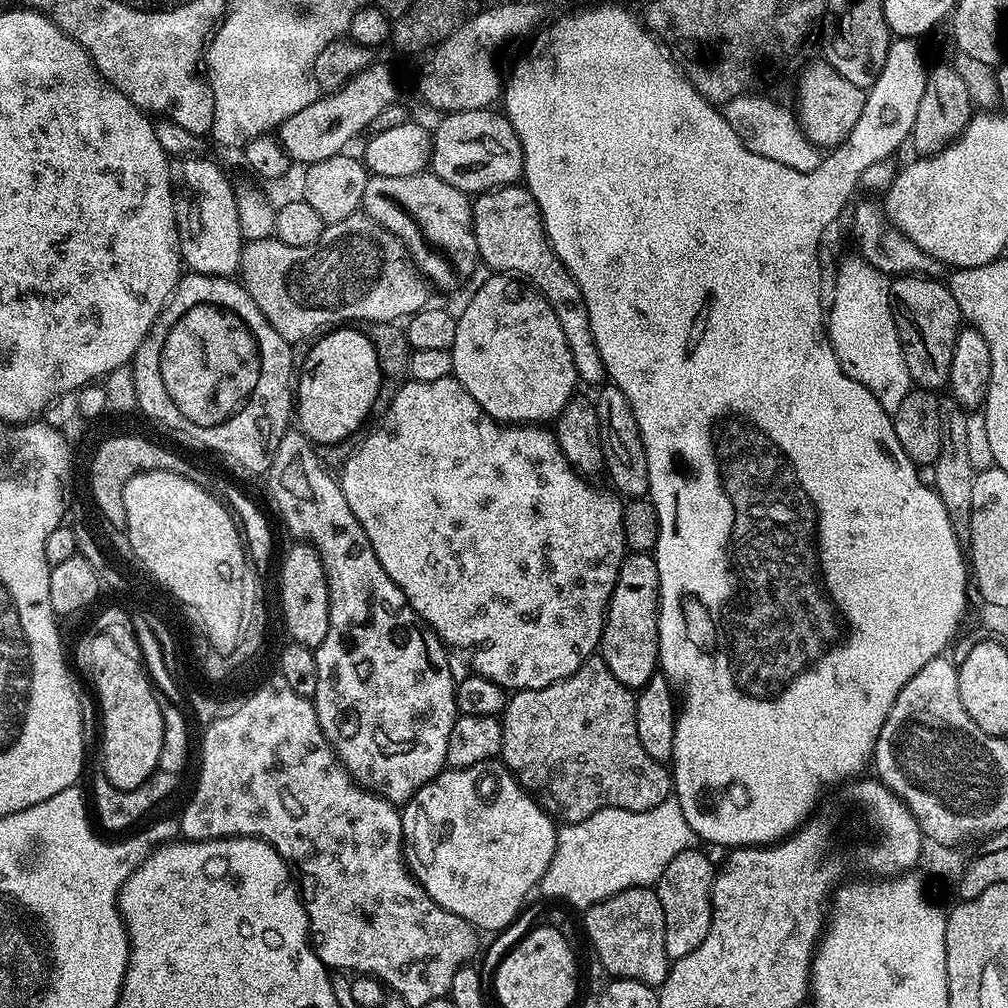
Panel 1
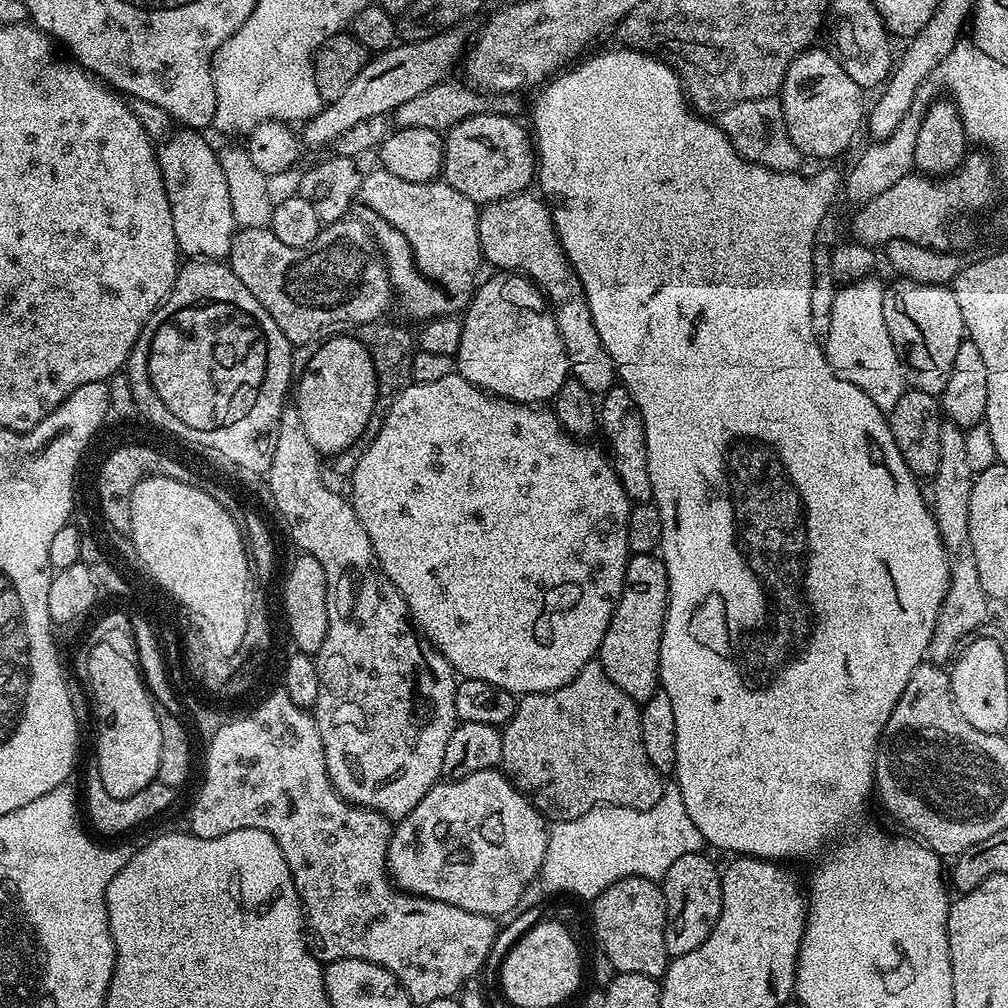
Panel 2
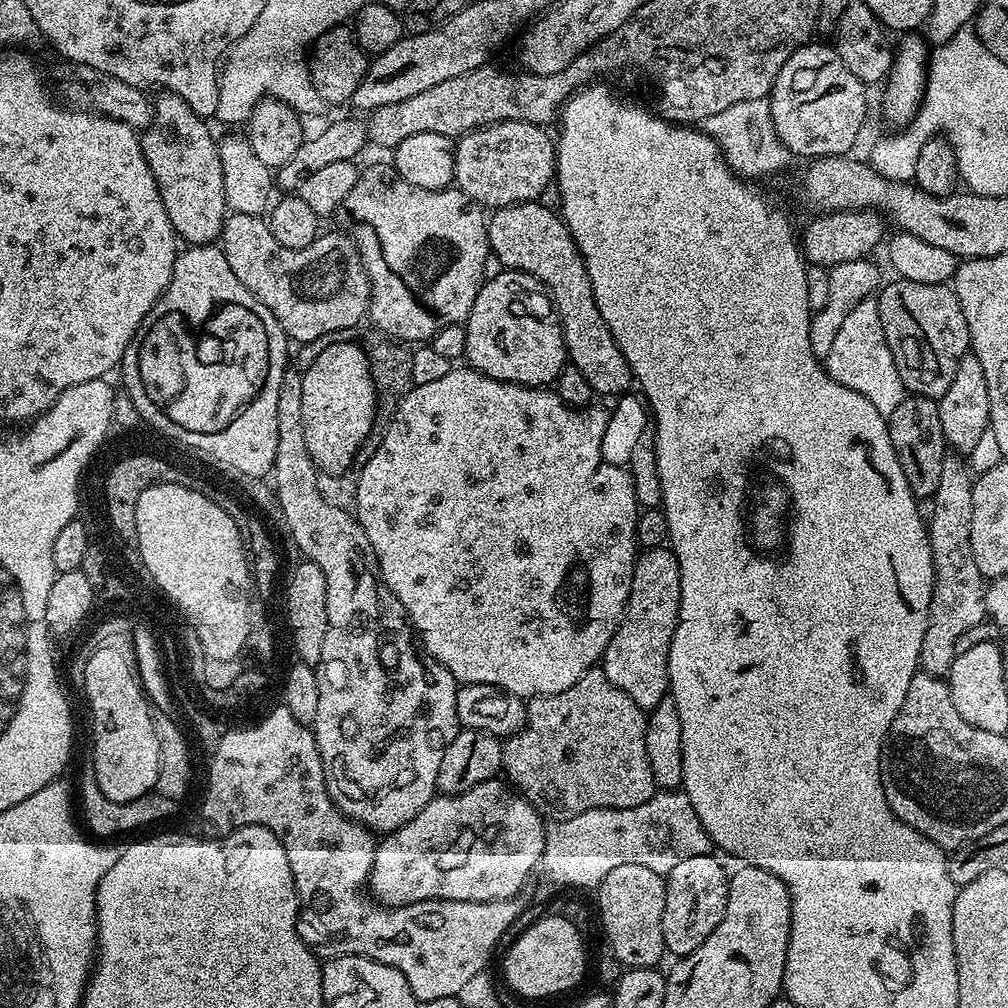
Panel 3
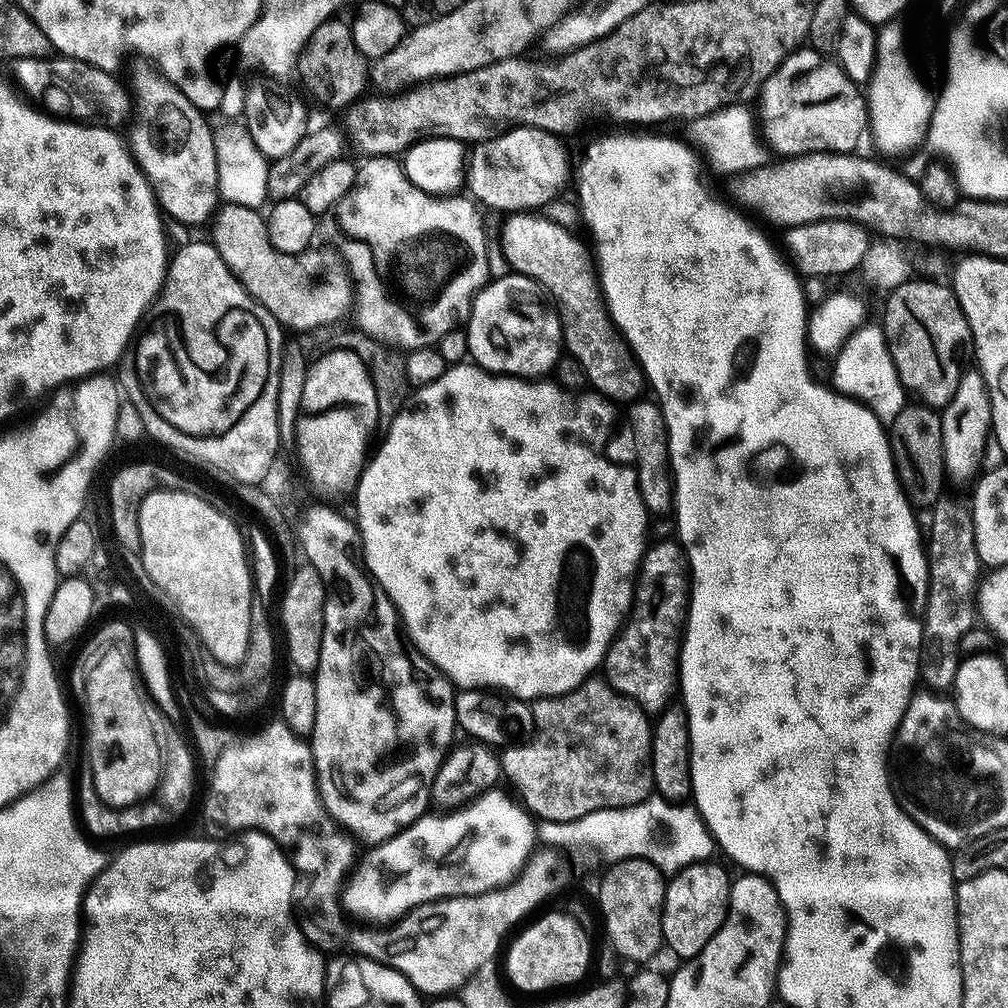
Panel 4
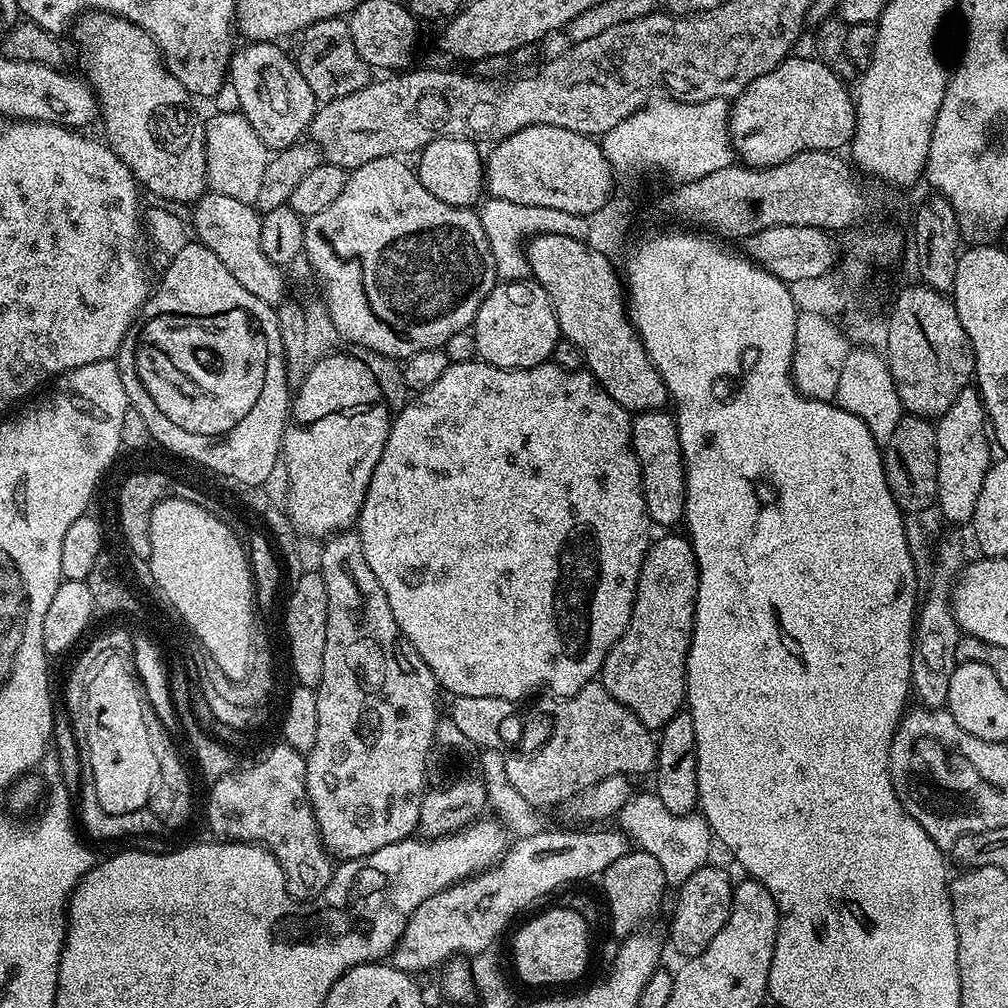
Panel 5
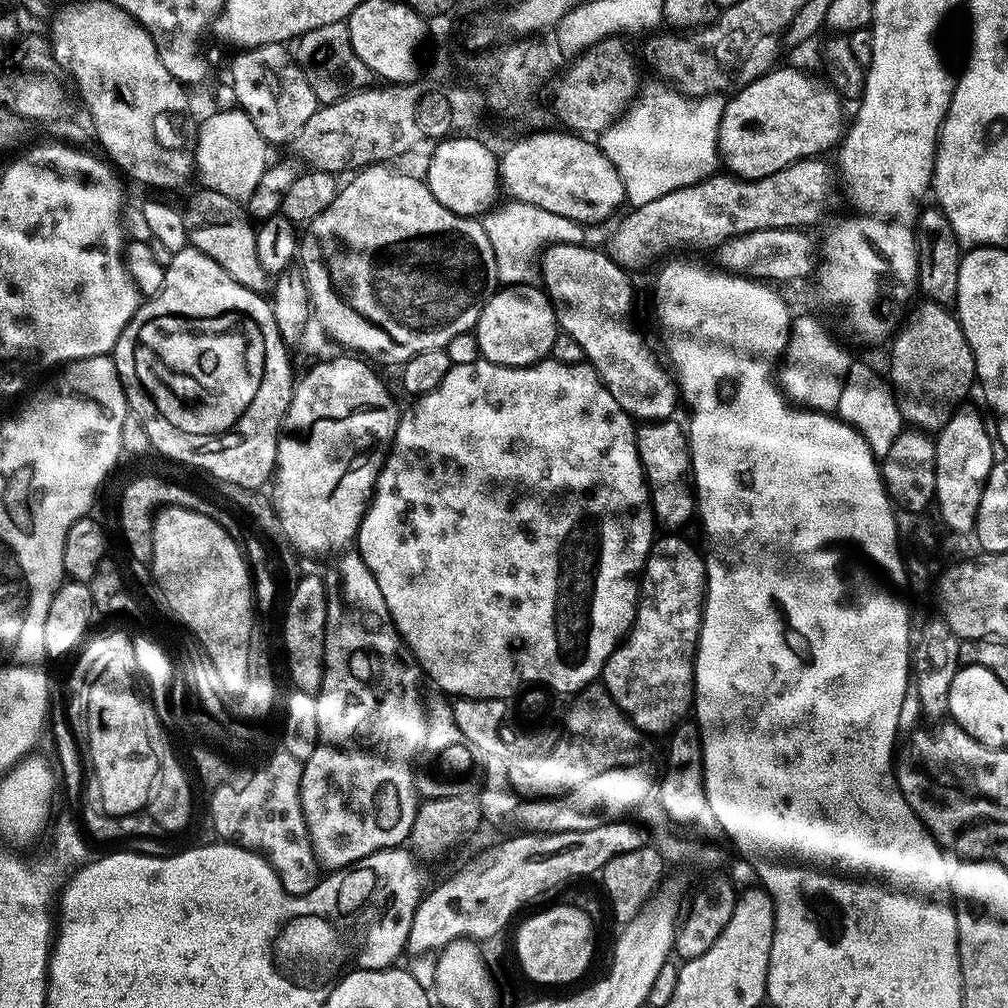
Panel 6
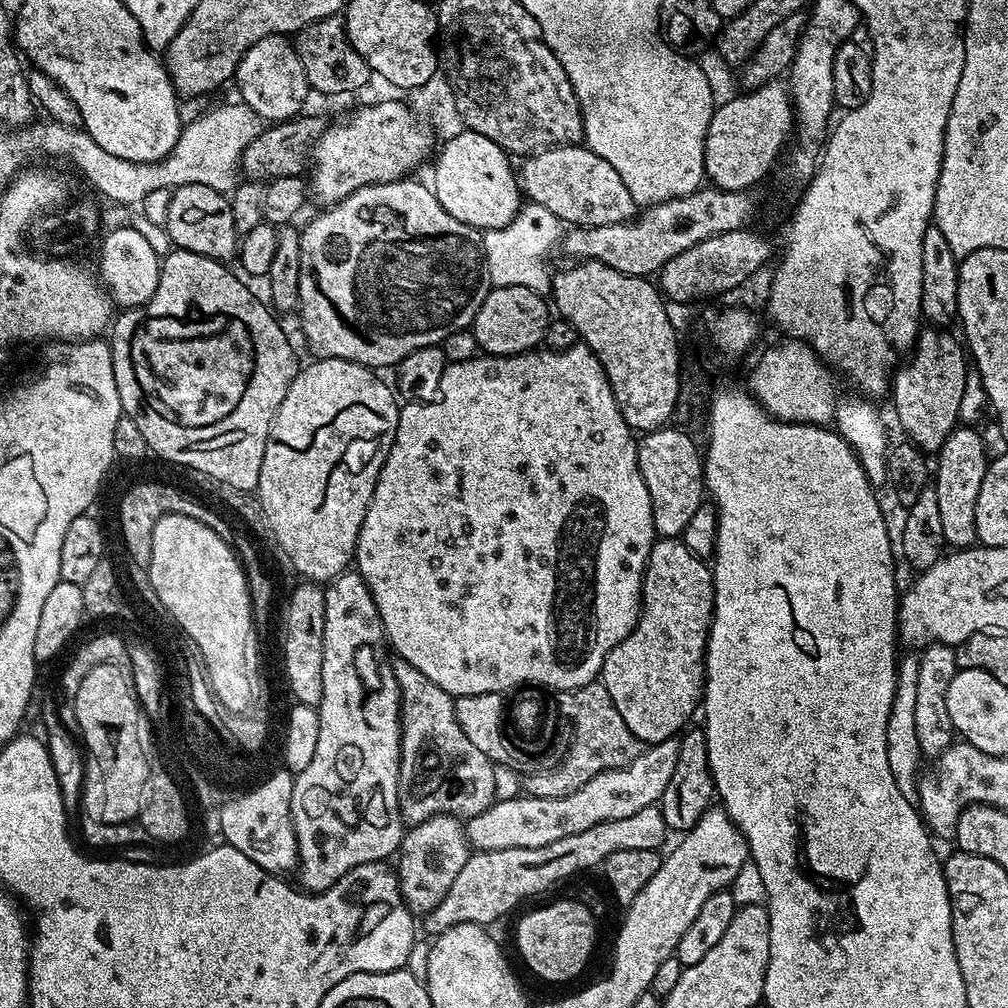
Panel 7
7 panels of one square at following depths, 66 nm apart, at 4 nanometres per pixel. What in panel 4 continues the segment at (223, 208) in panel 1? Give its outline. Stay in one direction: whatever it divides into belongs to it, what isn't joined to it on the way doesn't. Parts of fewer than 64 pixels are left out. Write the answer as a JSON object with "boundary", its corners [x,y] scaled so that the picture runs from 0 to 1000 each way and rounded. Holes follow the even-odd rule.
{"boundary":[[[146,66],[132,73],[129,84],[129,99],[133,106],[129,111],[131,128],[125,131],[125,139],[130,153],[135,158],[135,164],[143,170],[143,176],[155,194],[156,203],[168,215],[171,213],[179,222],[205,223],[216,205],[218,193],[211,124],[206,124],[207,116],[194,107],[192,101],[188,101],[188,97],[177,89],[177,85],[170,83],[154,66]]]}

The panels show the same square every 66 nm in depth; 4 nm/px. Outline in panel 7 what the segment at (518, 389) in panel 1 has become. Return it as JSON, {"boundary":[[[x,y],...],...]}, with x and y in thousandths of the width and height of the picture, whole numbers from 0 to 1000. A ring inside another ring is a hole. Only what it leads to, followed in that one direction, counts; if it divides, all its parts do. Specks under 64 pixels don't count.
{"boundary":[[[502,284],[501,286],[489,285],[484,294],[481,293],[476,299],[476,306],[468,316],[466,328],[472,336],[472,344],[477,350],[486,353],[513,353],[515,349],[526,349],[535,346],[541,340],[546,313],[540,303],[541,295],[532,291],[522,284]]]}

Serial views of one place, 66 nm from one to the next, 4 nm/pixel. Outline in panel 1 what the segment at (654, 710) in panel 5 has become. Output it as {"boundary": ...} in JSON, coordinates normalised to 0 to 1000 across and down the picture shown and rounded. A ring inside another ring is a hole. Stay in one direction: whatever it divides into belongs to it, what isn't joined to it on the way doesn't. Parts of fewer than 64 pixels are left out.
{"boundary":[[[624,547],[613,565],[607,593],[603,596],[603,610],[599,612],[599,624],[595,630],[593,650],[605,661],[605,669],[621,682],[634,685],[647,671],[652,670],[655,658],[655,570],[650,551]]]}

